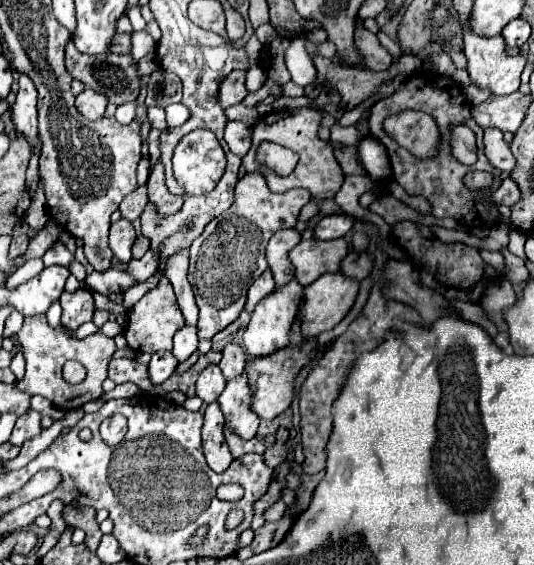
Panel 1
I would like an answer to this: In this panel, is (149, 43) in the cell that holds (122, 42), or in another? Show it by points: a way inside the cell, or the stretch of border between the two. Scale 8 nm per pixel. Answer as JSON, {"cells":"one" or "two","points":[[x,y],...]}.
{"cells":"two","points":[[130,55],[132,50],[131,34]]}

